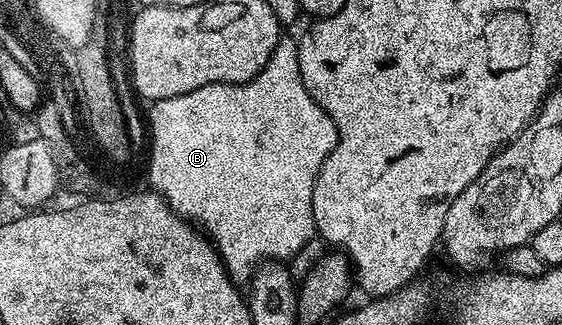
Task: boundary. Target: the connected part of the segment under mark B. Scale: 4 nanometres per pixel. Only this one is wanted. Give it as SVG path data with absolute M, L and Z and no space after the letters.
M280 38L277 46L273 50L273 54L260 72L248 84L210 84L209 86L201 86L201 90L193 90L189 94L181 94L177 98L165 98L164 100L156 100L150 105L151 108L151 165L147 168L147 177L149 184L158 184L159 188L165 191L172 206L172 210L178 214L183 220L194 222L205 233L208 240L215 245L216 252L222 258L224 266L227 267L227 274L230 279L236 282L250 281L254 276L256 268L261 264L268 262L287 262L290 261L290 256L295 256L307 243L310 242L311 236L316 235L315 223L313 222L313 186L317 174L321 170L321 166L325 162L325 158L329 158L329 154L337 146L339 135L337 134L337 126L333 122L333 118L329 118L329 114L325 114L325 110L321 110L321 106L317 106L315 99L309 94L309 90L305 90L305 82L301 82L301 66L299 65L299 46L294 39Z

